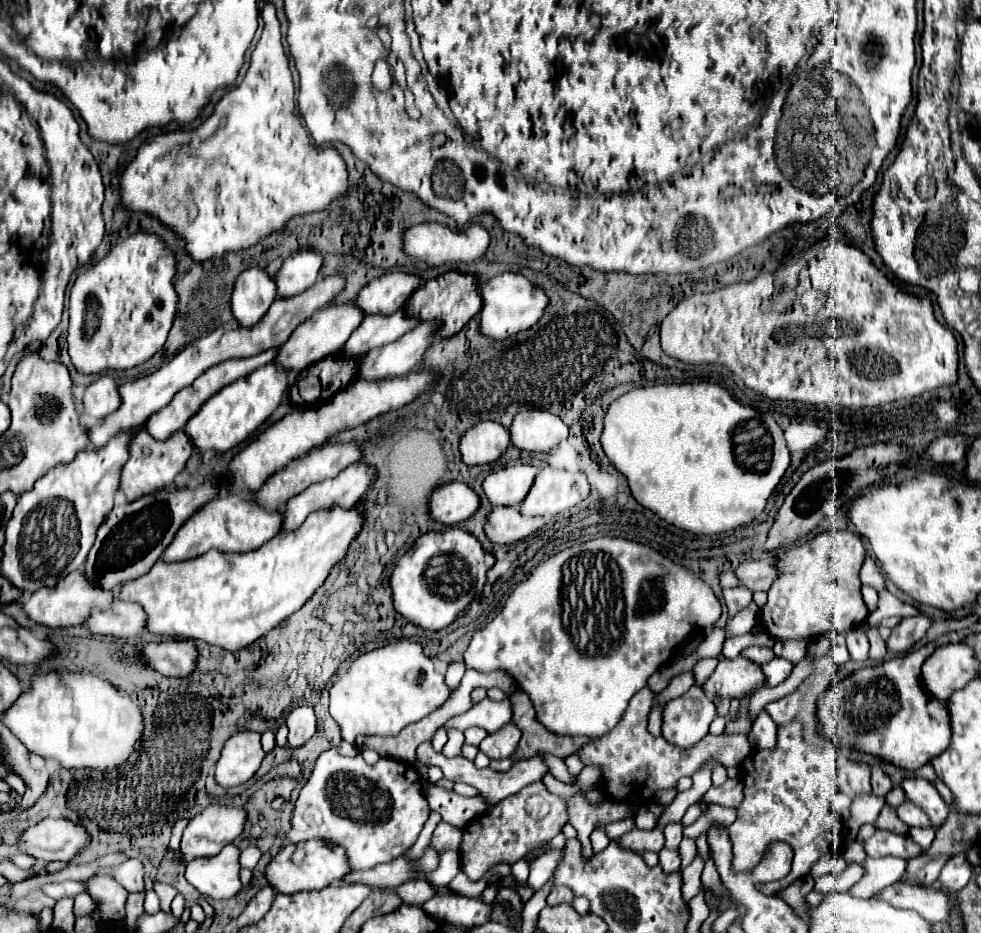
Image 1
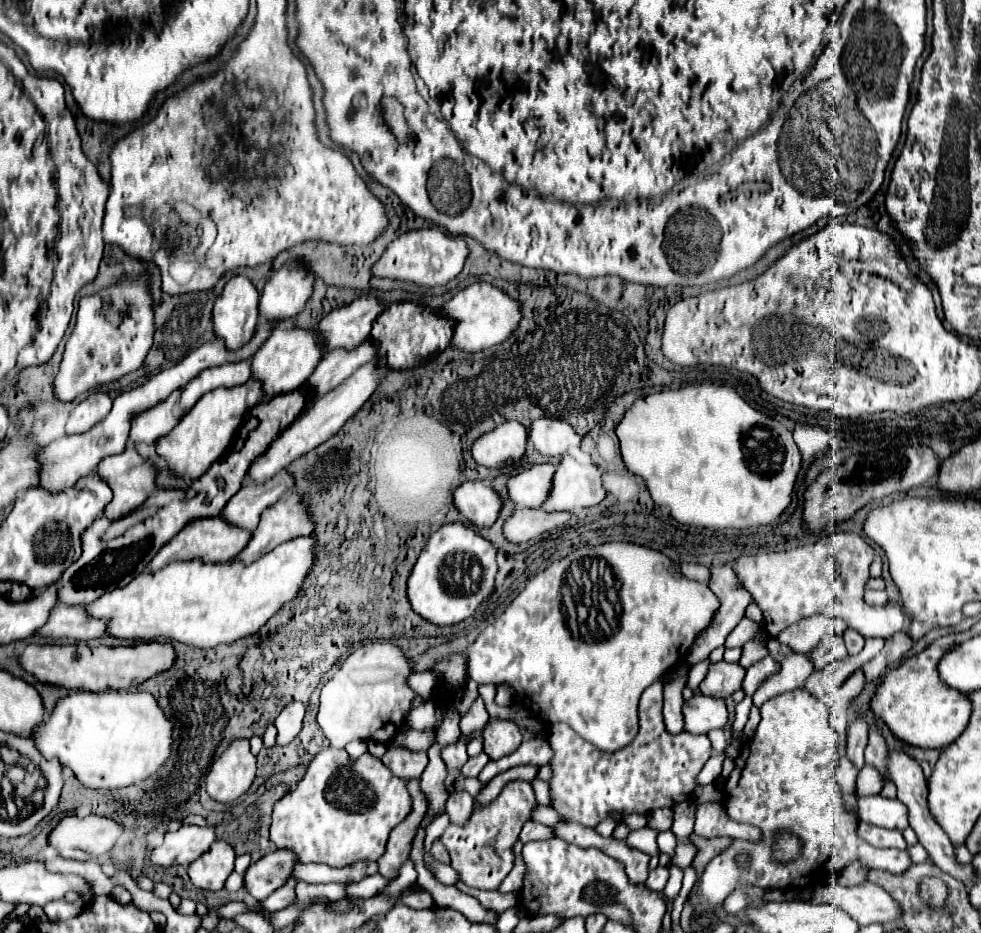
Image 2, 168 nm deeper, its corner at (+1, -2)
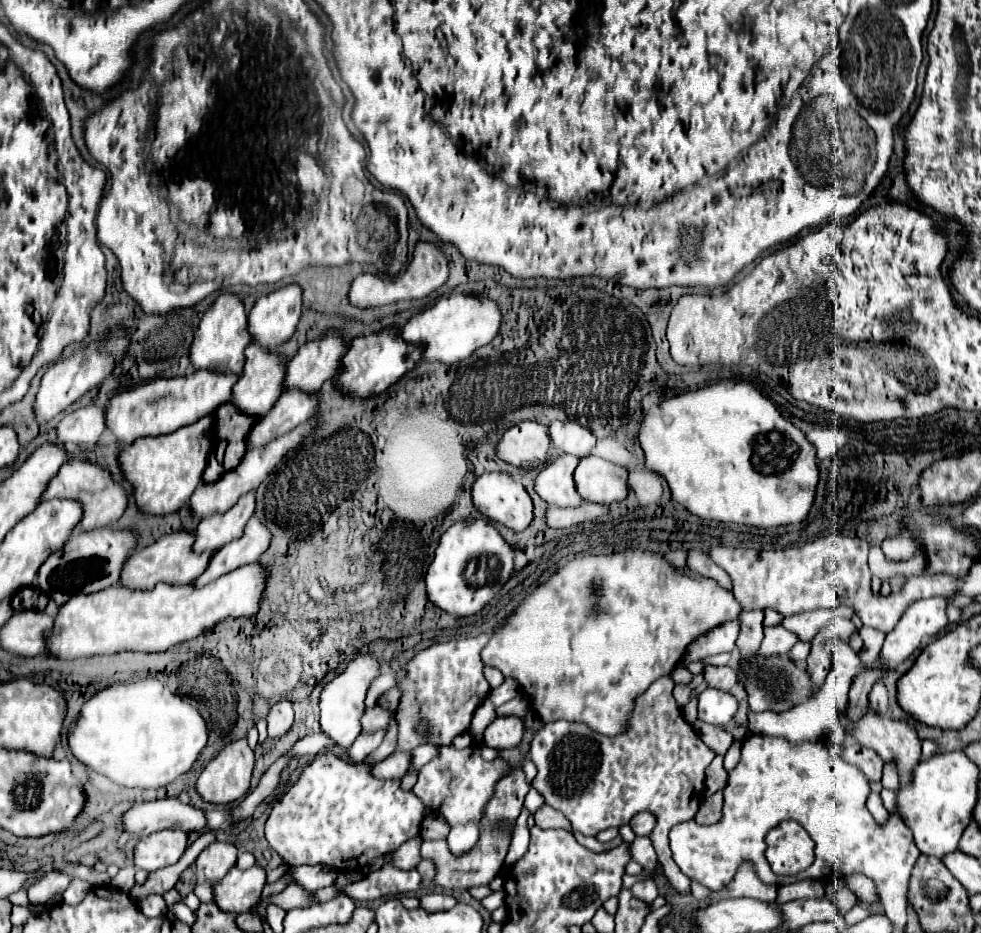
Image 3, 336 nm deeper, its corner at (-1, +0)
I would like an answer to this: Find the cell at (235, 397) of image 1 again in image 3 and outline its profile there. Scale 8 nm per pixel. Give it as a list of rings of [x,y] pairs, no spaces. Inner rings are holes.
[[[204,416],[190,426],[184,426],[172,434],[138,438],[134,444],[126,446],[118,454],[118,466],[124,478],[134,488],[134,502],[140,512],[152,516],[164,516],[178,512],[192,496],[194,488],[202,480],[208,454],[212,450],[214,418]]]

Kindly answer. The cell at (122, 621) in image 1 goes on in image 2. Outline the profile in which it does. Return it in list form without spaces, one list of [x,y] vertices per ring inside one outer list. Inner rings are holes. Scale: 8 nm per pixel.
[[[56,606],[48,622],[36,632],[40,636],[52,638],[74,638],[74,640],[92,640],[108,636],[108,622],[90,618],[82,606]]]

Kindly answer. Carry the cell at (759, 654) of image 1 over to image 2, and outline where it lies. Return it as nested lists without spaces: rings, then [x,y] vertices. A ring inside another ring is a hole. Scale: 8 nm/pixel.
[[[760,634],[760,636],[756,636],[754,640],[750,640],[744,646],[744,652],[742,652],[742,658],[740,658],[740,666],[750,668],[752,664],[756,664],[756,662],[760,662],[760,660],[764,660],[768,656],[768,650],[766,650],[766,646],[762,642],[766,642],[766,636]]]

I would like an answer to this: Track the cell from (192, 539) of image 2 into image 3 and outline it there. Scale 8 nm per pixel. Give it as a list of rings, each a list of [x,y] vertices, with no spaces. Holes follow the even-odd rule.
[[[174,532],[174,534],[162,536],[160,540],[156,540],[154,544],[142,548],[142,550],[134,550],[122,568],[122,576],[120,576],[118,584],[126,586],[126,588],[134,588],[134,590],[150,590],[158,582],[190,584],[206,570],[208,560],[212,556],[212,552],[204,552],[204,554],[192,552],[192,544],[194,544],[194,534]]]

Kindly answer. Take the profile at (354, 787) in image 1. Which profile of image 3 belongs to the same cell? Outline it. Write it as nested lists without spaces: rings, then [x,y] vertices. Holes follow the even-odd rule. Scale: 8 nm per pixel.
[[[320,752],[314,762],[302,772],[300,780],[288,788],[288,792],[272,806],[266,822],[266,840],[286,864],[324,864],[334,870],[364,868],[370,860],[396,852],[406,840],[420,834],[420,824],[426,816],[426,808],[414,792],[400,790],[400,780],[376,780],[370,776],[370,768],[342,760],[334,752]]]

